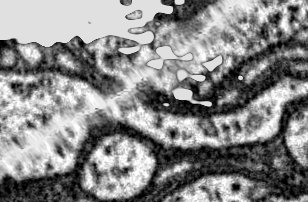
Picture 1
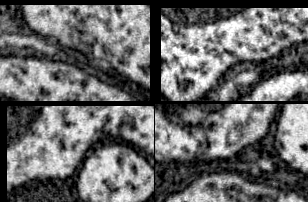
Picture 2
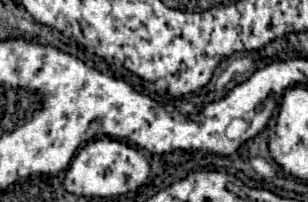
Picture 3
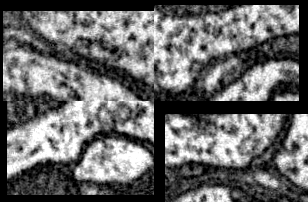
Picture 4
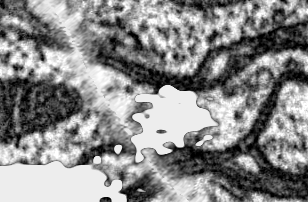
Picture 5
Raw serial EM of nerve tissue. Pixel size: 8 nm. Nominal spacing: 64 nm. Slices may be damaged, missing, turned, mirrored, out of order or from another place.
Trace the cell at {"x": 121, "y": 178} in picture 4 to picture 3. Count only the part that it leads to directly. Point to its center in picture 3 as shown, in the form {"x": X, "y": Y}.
{"x": 103, "y": 169}

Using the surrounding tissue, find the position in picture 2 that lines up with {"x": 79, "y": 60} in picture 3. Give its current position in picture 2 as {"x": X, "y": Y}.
{"x": 77, "y": 64}

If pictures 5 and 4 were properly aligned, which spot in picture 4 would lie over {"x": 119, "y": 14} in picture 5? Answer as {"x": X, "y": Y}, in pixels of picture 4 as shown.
{"x": 124, "y": 30}

